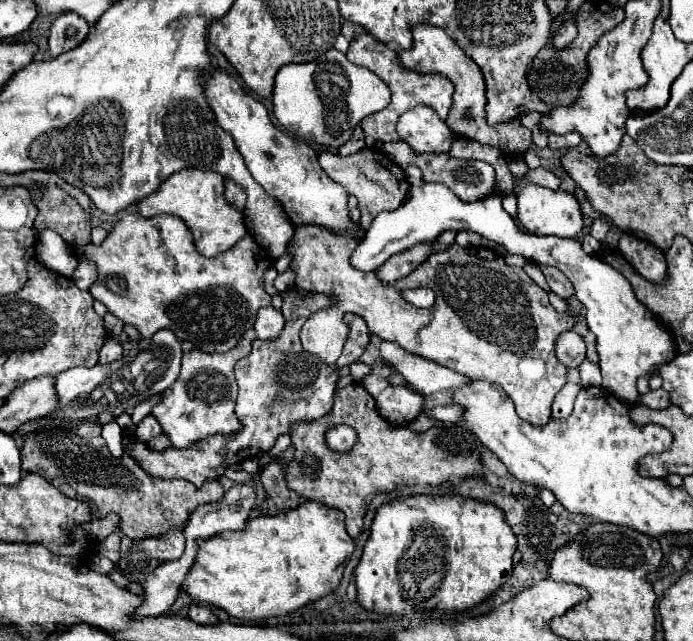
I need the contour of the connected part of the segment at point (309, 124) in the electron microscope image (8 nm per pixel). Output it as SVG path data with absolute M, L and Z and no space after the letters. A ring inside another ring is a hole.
M331 48L313 62L287 64L277 72L273 114L291 136L337 150L351 138L355 126L365 116L383 110L389 104L389 98L389 88L381 78L377 78L377 74L351 64L343 52Z

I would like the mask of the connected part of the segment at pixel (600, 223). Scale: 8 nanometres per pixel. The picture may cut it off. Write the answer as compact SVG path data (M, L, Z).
M595 218L593 224L591 224L591 234L597 238L597 240L603 240L605 234L609 230L609 222L605 218Z

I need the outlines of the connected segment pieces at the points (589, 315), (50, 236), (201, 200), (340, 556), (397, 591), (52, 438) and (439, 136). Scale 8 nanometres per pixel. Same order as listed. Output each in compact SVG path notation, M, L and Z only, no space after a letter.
M423 182L421 186L411 186L407 200L397 210L393 210L393 212L381 212L373 220L371 228L365 232L365 238L359 240L359 246L353 252L353 256L351 256L351 264L357 266L359 270L365 270L365 272L377 270L389 256L393 256L393 254L397 254L401 250L407 250L407 248L411 248L417 242L435 240L445 230L455 230L455 232L459 232L459 230L471 230L471 232L481 234L483 238L489 238L489 240L501 244L509 254L521 254L521 256L525 256L529 260L535 260L537 264L555 266L555 268L559 268L573 282L575 296L585 306L587 326L597 336L597 354L601 358L599 360L599 368L601 368L601 374L603 374L603 388L607 388L611 394L615 394L623 402L629 402L629 404L637 402L637 398L639 398L637 380L641 376L647 376L647 378L659 376L659 366L663 366L663 364L667 364L667 362L671 362L675 358L677 350L675 350L675 342L673 342L671 332L635 298L629 280L625 280L623 274L619 274L613 266L601 262L595 256L589 256L581 248L581 242L577 242L577 240L525 234L521 228L515 226L513 218L505 212L505 208L503 208L501 202L503 202L501 194L491 194L491 196L485 196L485 198L481 198L477 202L463 202L445 184L439 184L439 182Z
M41 230L37 236L37 246L35 246L35 258L49 270L57 272L57 274L65 274L67 278L71 278L73 270L77 268L77 258L73 248L59 238L59 234L55 234L53 230Z
M181 170L171 174L167 180L159 184L159 188L153 194L137 202L137 210L145 218L157 214L179 216L193 232L195 248L203 256L217 256L221 252L227 252L237 240L241 240L247 234L243 214L229 206L223 198L223 176L209 170Z
M303 502L277 516L253 518L243 530L227 530L225 534L199 540L195 562L181 584L181 592L195 602L213 604L239 620L267 620L331 594L339 586L345 562L351 558L353 550L355 546L345 530L345 516L341 510L321 502Z
M413 494L395 498L383 504L371 524L369 540L365 542L361 562L355 568L357 600L363 608L381 614L411 616L421 610L465 610L485 600L497 586L511 576L517 536L511 530L499 506L467 496L429 496Z
M81 422L71 428L49 428L23 436L21 466L27 472L41 472L57 490L75 500L89 500L91 516L103 518L103 514L119 514L119 530L129 538L161 536L171 526L183 528L189 514L199 504L215 502L223 496L219 482L207 482L203 490L195 490L185 480L161 480L147 474L139 462L129 456L129 444L133 436L123 438L123 456L115 458L103 436L101 424Z
M417 106L405 112L397 122L397 132L417 152L447 152L455 138L429 106Z

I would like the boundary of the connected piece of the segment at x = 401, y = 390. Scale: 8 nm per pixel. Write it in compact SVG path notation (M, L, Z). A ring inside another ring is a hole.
M387 386L377 396L377 410L383 418L397 426L405 426L419 416L423 408L423 396L405 386Z

